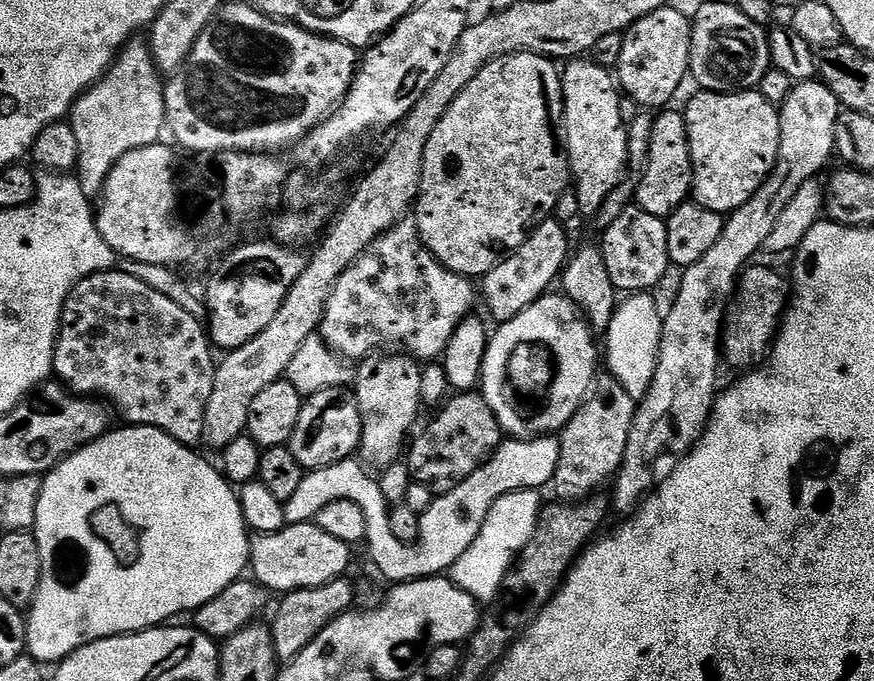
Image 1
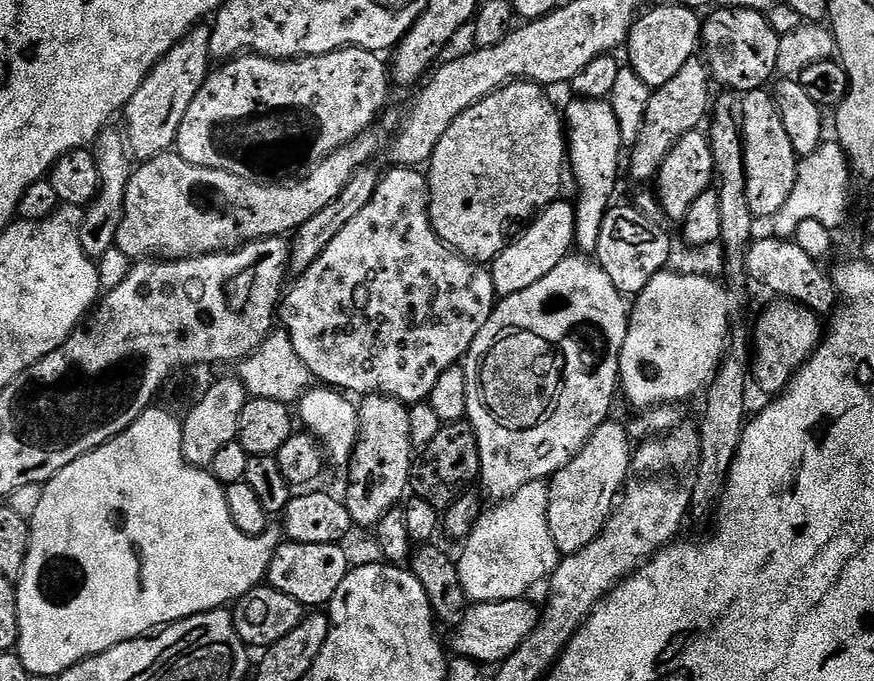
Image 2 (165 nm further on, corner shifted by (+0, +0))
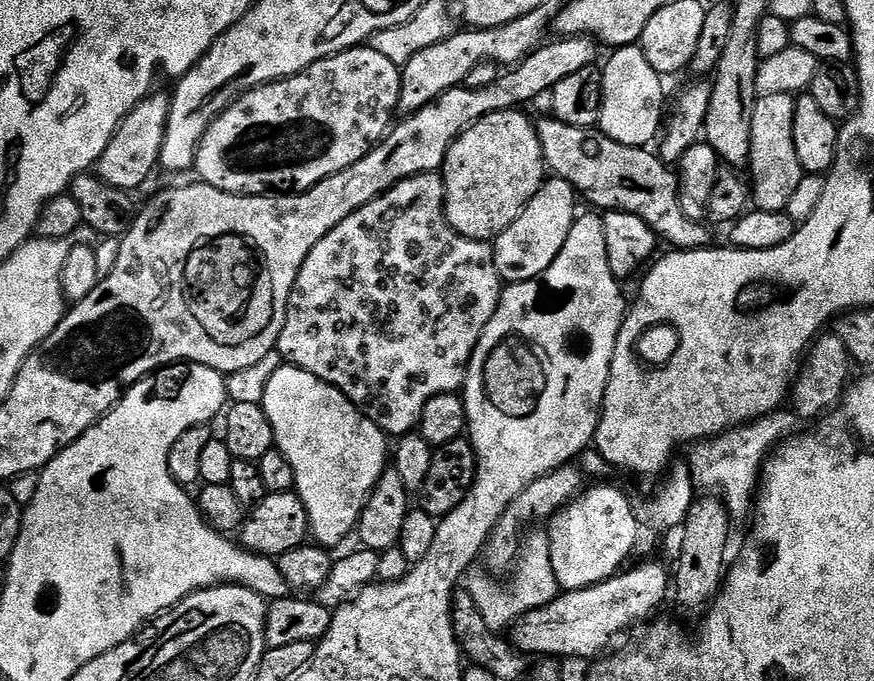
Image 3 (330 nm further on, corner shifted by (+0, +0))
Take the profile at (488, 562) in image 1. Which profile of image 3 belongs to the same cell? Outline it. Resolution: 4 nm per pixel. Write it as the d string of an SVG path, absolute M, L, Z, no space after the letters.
M529 531L523 537L520 554L514 565L514 571L511 573L511 576L513 575L512 585L509 588L503 588L496 581L499 579L488 574L467 577L466 591L474 598L474 602L478 602L478 611L482 614L482 618L486 618L486 626L490 629L511 629L512 625L521 620L527 612L533 612L546 606L562 591L558 578L554 578L554 566L550 562L550 542L547 531L531 532Z

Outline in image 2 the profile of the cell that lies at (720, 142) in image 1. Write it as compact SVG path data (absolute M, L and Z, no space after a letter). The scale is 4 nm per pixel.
M768 90L749 92L743 97L740 106L740 130L744 134L744 165L748 175L748 201L753 217L768 216L775 218L778 210L786 206L786 198L790 198L790 190L794 190L798 157L794 146L790 146L790 138L786 135L786 126L782 126L782 118L772 101L772 93Z

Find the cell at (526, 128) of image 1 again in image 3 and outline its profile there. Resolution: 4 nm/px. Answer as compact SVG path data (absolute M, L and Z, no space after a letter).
M513 110L511 112L495 112L489 116L483 116L477 124L471 124L471 126L454 141L446 154L444 167L442 169L444 178L444 217L448 219L450 226L455 232L462 234L466 238L470 238L471 240L487 240L489 242L495 241L496 237L504 233L504 231L520 217L522 210L530 202L530 198L534 198L534 194L538 194L538 190L545 182L546 165L544 162L544 155L542 154L540 139L536 133L535 123L533 123L531 119L528 121L522 113L523 111Z

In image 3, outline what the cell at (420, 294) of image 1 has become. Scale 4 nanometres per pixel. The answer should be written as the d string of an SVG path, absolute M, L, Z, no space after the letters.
M424 172L395 184L374 202L362 206L350 218L343 220L334 230L310 250L306 262L302 262L298 278L292 287L292 299L288 305L288 317L282 326L276 348L289 365L306 370L322 382L334 386L355 408L369 416L389 437L407 436L420 423L420 415L432 398L447 392L459 393L464 387L468 363L482 338L482 330L494 318L500 305L502 281L496 265L496 249L487 240L471 240L455 232L444 217L444 178L440 172Z

